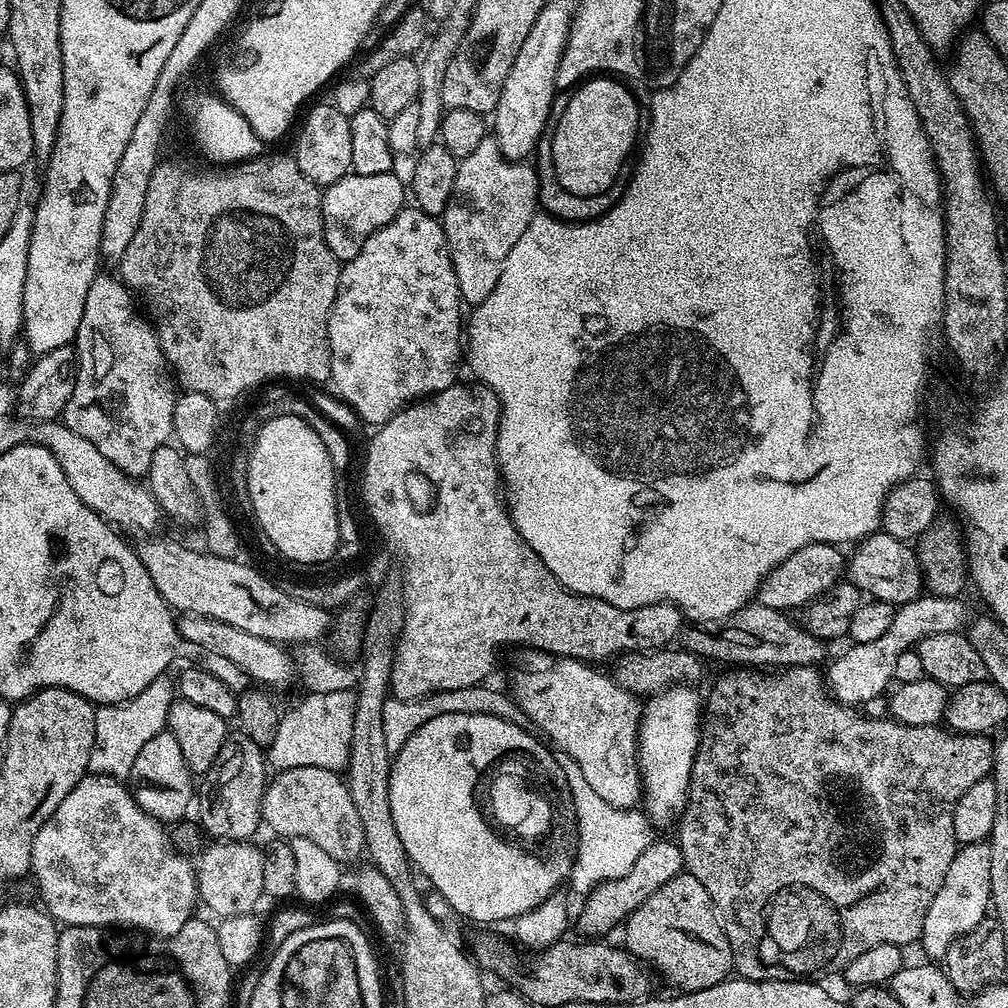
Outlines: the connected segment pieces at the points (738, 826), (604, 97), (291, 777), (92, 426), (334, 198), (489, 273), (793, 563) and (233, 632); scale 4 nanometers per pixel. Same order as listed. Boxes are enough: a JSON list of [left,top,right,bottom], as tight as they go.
[[678,664,993,980],[552,78,642,196],[260,766,366,866],[62,275,178,478],[322,171,406,262],[442,135,539,306],[755,544,846,612],[178,614,297,689]]

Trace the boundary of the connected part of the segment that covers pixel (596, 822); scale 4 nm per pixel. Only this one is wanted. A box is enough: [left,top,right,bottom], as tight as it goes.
[559,755,649,882]

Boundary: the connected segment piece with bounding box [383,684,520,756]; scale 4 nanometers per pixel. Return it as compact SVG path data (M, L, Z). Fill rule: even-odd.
M475 684L474 687L432 692L422 699L406 700L390 696L383 704L383 729L386 735L386 746L389 753L395 756L400 752L410 737L418 731L422 725L432 718L441 717L442 714L486 714L502 718L503 721L517 723L520 718L519 705L515 699L490 688L488 684Z

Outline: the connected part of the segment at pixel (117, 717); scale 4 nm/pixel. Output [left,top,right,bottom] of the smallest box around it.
[88,678,172,779]

